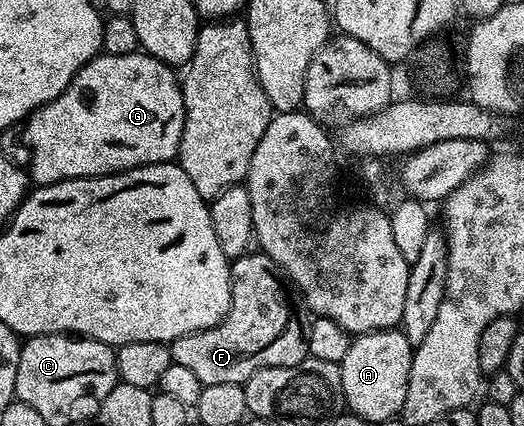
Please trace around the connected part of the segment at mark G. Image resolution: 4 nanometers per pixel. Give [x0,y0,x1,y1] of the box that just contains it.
[23,51,185,186]

